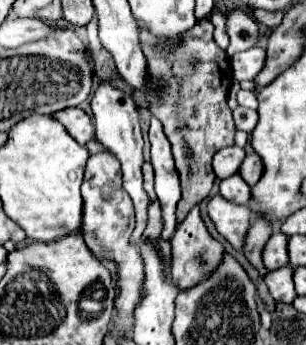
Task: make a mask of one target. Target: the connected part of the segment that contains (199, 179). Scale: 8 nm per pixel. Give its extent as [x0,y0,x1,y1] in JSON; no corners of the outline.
[141,20,235,222]

